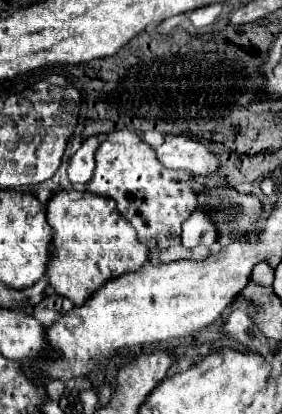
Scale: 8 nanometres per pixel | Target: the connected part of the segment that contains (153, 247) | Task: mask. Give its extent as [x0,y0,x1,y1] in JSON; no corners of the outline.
[86,131,196,257]

